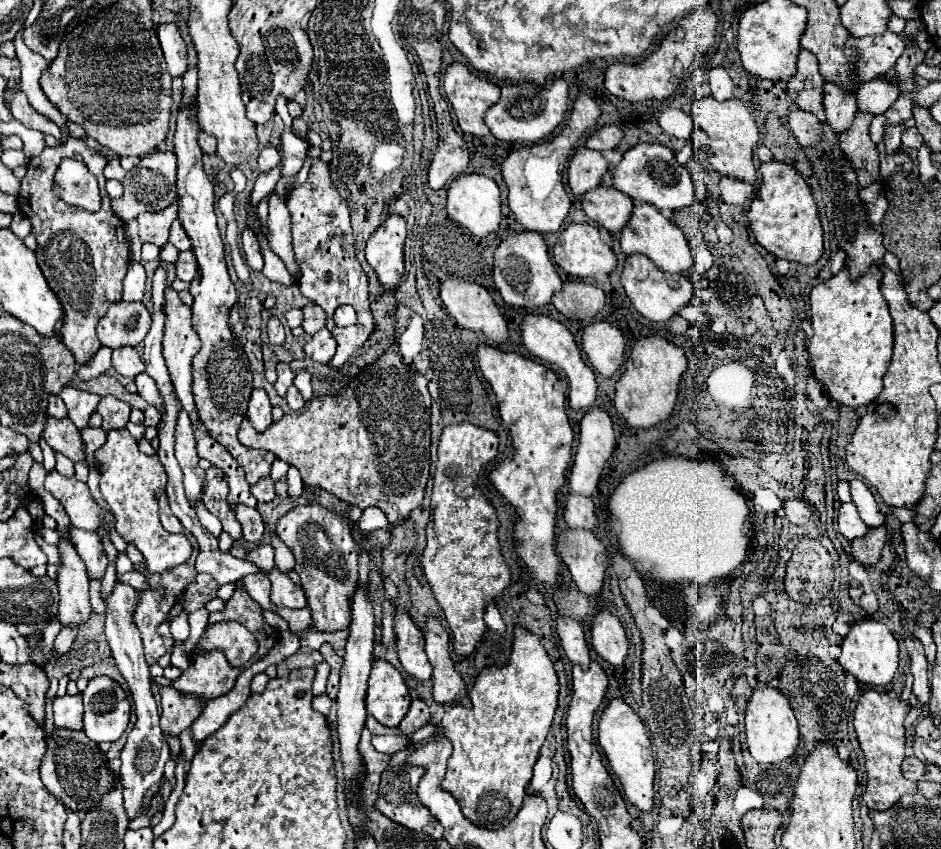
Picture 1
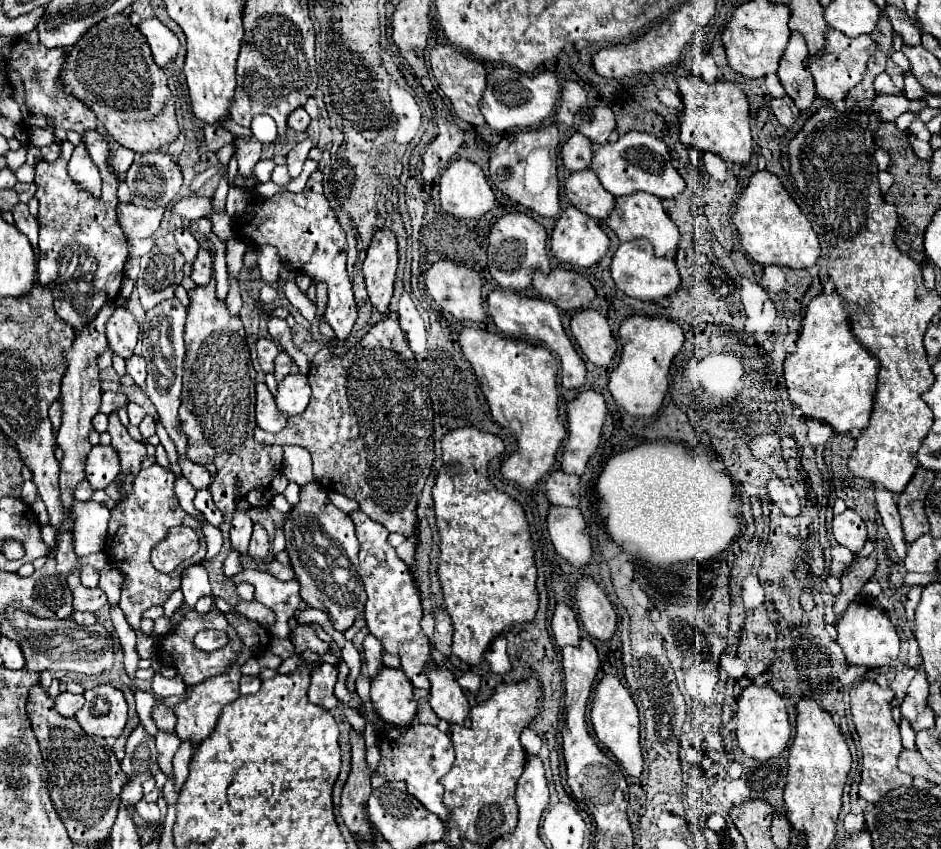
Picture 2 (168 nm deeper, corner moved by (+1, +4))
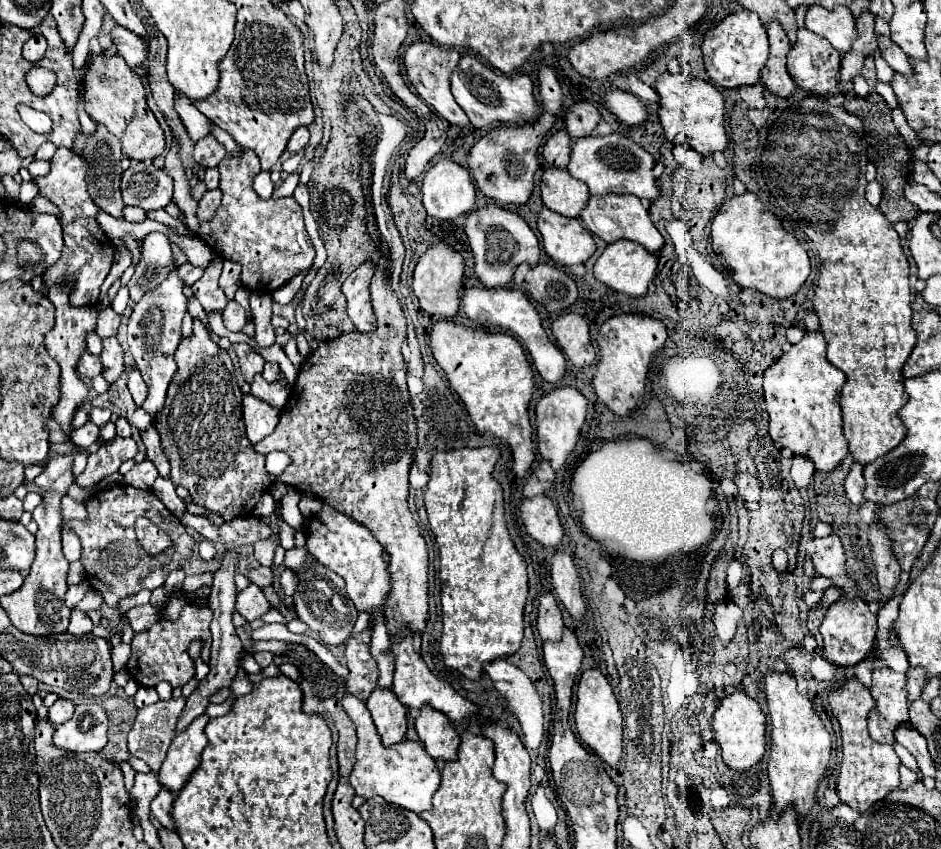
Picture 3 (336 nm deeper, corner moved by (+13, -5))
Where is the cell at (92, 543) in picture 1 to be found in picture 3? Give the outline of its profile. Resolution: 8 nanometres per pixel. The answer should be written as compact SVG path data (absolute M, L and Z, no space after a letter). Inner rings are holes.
M81 582L81 584L75 584L75 586L69 586L69 590L67 590L67 594L65 594L65 604L69 606L69 608L73 608L85 594L87 594L87 590L89 590L91 586L87 584L87 582Z

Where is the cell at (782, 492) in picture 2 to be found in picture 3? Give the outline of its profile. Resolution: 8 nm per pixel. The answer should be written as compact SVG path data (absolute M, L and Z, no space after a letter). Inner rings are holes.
M739 472L735 476L735 484L739 488L739 496L745 500L747 510L759 508L759 498L761 498L761 492L763 492L761 482L755 476L747 474L747 472Z

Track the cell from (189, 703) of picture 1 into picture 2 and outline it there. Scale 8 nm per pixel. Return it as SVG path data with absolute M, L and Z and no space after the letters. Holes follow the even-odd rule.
M157 735L155 737L155 745L157 745L157 765L159 765L159 769L165 773L167 779L175 781L171 759L173 759L175 751L181 745L179 737L177 735Z

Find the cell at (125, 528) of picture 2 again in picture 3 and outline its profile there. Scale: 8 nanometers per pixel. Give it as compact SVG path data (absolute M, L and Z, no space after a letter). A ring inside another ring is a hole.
M119 484L119 488L107 488L99 490L93 498L87 500L89 510L89 524L81 524L77 520L63 522L73 532L77 532L81 540L81 564L85 568L85 576L89 584L103 594L103 600L111 608L119 608L119 602L127 596L135 596L141 590L155 590L163 586L167 574L175 568L181 568L183 558L191 556L195 550L195 540L191 534L187 534L187 528L181 524L177 516L173 516L165 504L151 492L133 488L129 484ZM137 518L149 518L149 520L161 520L161 528L173 536L175 548L179 552L173 552L173 556L167 558L155 558L147 556L143 552L143 546L139 544L135 536L135 522ZM179 538L179 540L177 540Z

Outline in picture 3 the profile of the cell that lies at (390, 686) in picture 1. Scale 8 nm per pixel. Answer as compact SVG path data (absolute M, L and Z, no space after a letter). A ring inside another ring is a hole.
M375 688L367 700L367 708L373 716L377 732L385 746L397 744L407 732L407 708L397 700L393 690Z

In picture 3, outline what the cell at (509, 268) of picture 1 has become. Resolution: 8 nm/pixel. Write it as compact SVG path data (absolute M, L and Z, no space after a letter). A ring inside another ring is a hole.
M483 206L465 220L465 234L475 258L475 274L485 288L505 288L513 280L515 268L523 262L535 266L539 262L539 242L531 228L517 214L499 206Z

